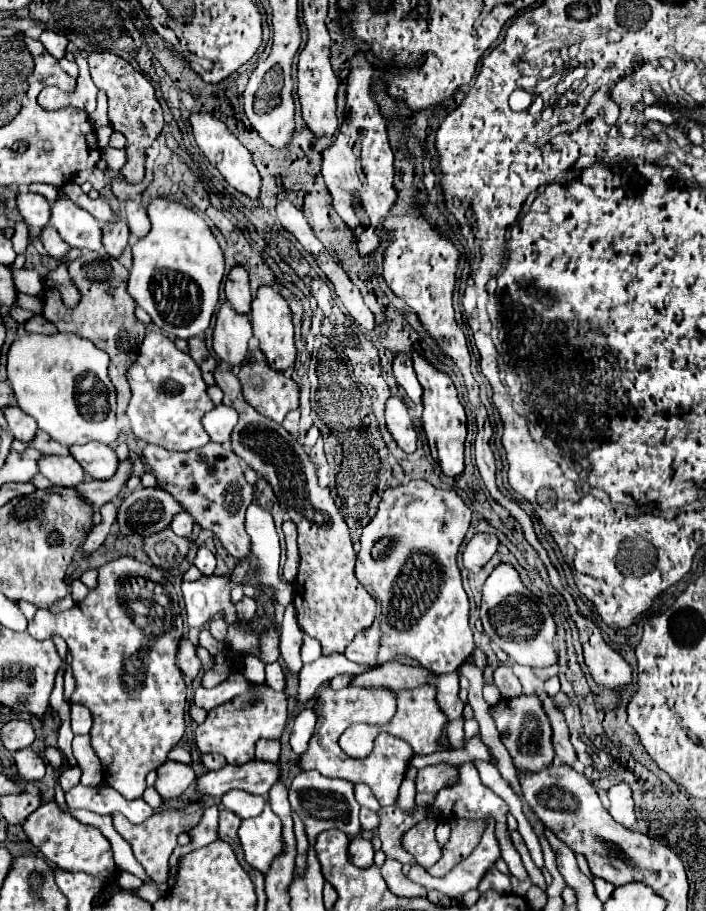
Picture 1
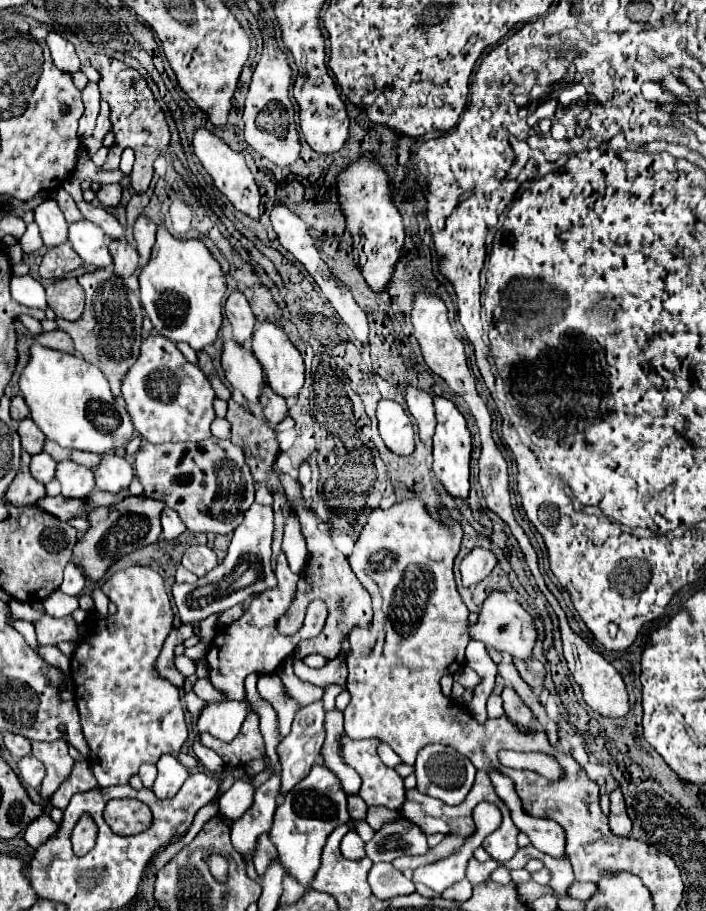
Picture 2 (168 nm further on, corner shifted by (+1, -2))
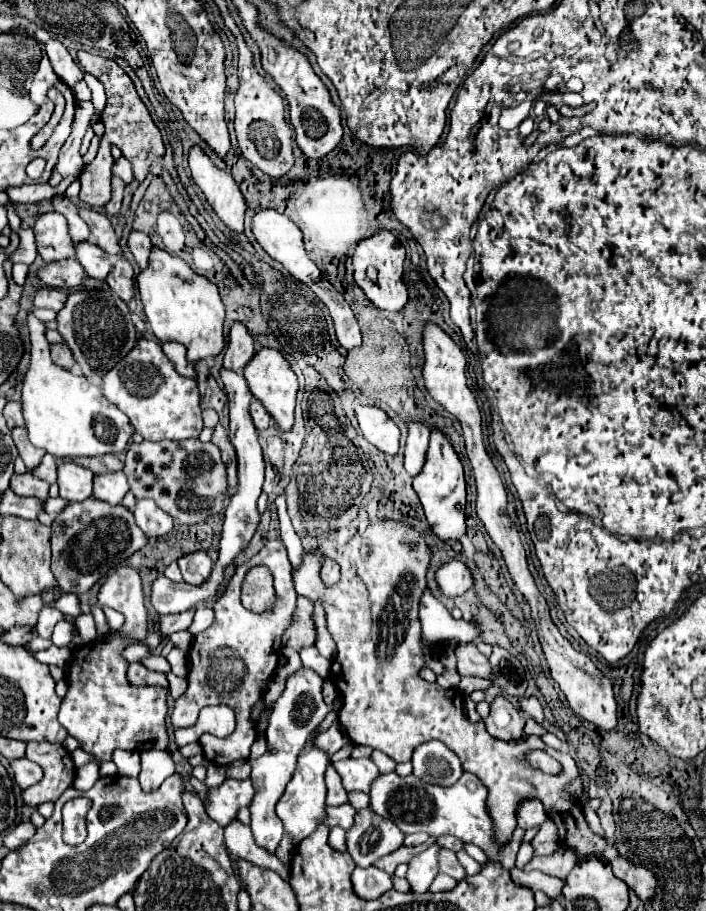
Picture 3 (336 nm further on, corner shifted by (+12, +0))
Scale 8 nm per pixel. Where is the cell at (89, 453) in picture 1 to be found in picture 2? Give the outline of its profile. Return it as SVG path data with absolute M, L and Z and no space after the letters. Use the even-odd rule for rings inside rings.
M100 454L100 466L94 470L96 486L108 492L120 492L122 488L130 486L134 476L132 466L118 454Z

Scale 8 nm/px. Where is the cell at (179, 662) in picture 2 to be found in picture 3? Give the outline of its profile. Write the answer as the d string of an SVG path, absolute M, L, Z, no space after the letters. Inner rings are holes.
M162 655L145 656L145 658L141 658L139 662L141 662L141 664L143 664L143 666L145 666L145 668L148 668L149 670L158 671L165 674L171 671L169 662Z

